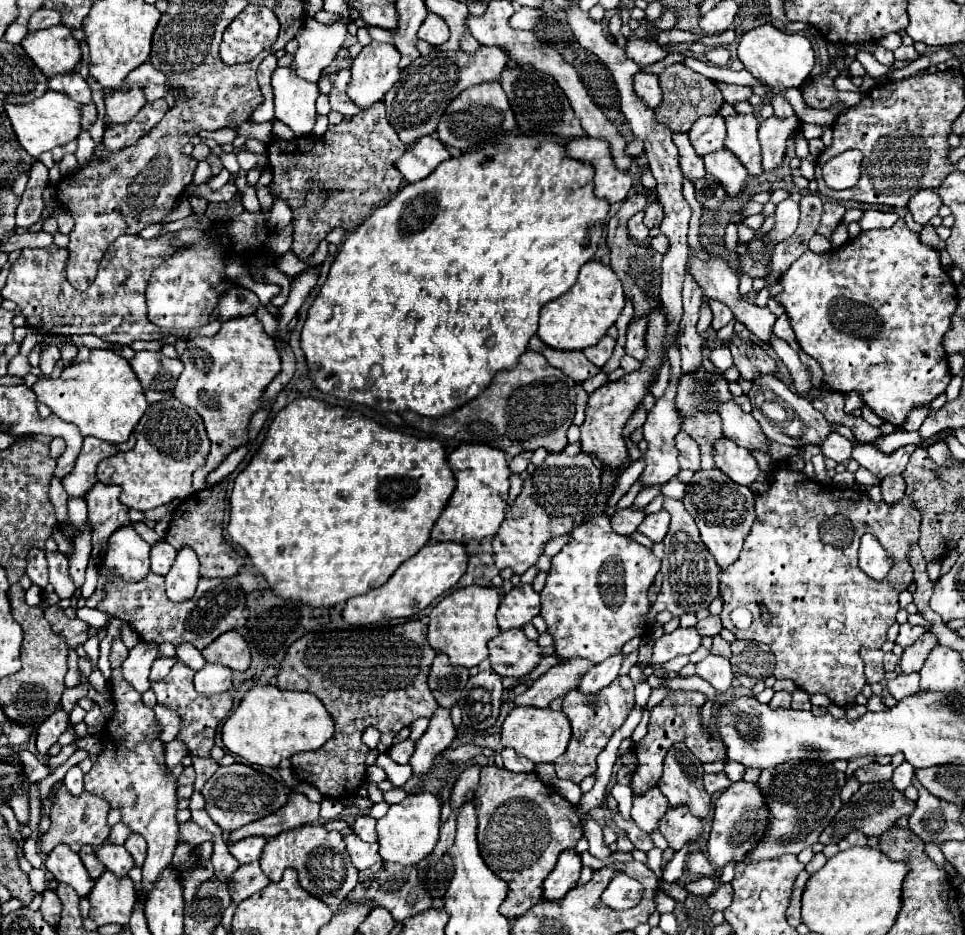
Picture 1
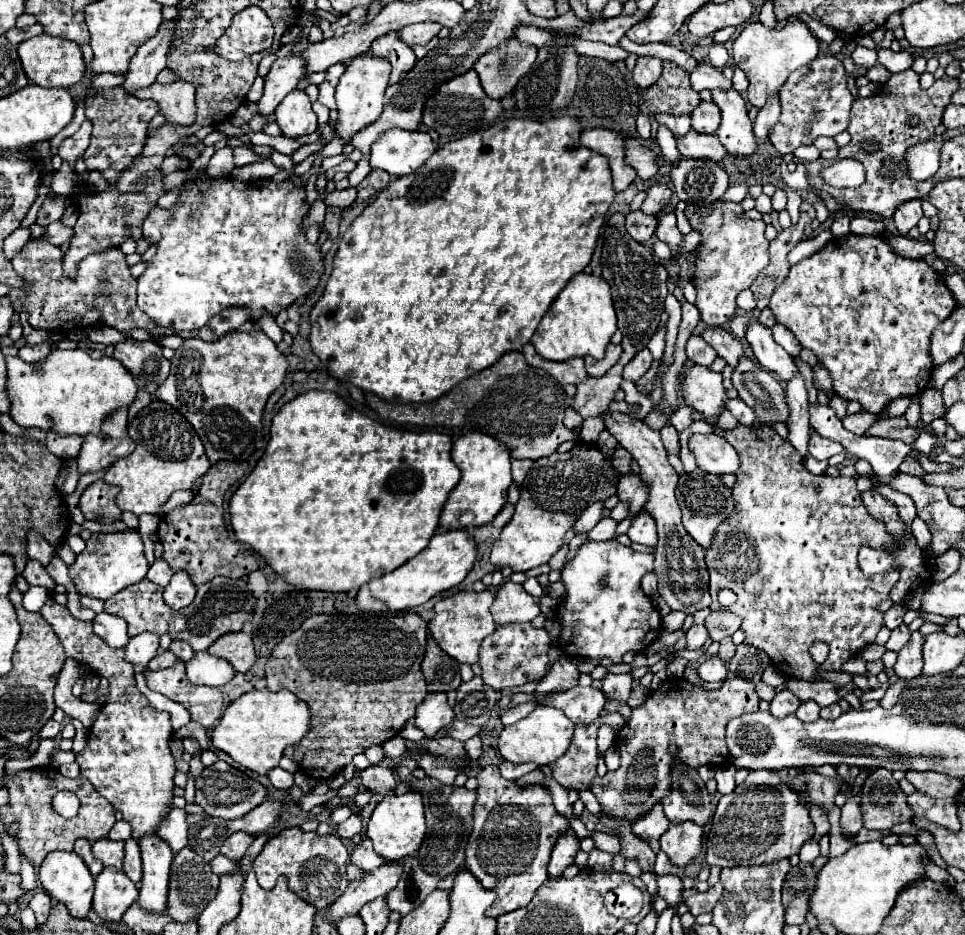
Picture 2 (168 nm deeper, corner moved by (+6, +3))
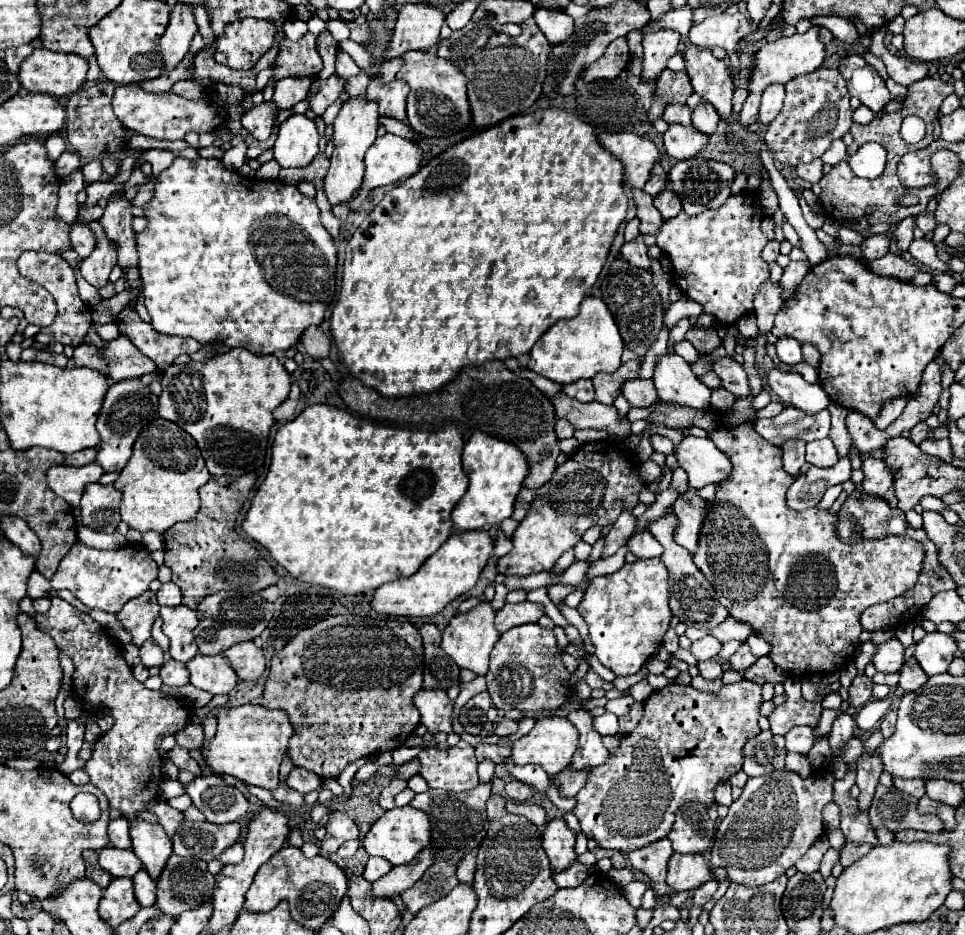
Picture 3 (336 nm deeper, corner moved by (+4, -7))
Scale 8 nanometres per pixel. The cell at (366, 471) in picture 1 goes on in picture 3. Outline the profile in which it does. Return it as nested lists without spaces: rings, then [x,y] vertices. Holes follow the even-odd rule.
[[[329,404],[309,406],[295,420],[287,422],[285,426],[277,430],[275,440],[273,440],[271,468],[263,484],[255,492],[255,498],[251,502],[251,508],[247,510],[247,516],[241,528],[251,540],[265,546],[271,558],[279,566],[283,566],[293,578],[307,584],[321,586],[321,588],[329,588],[341,594],[365,594],[369,590],[379,588],[385,582],[415,574],[419,566],[451,536],[451,510],[461,500],[461,496],[465,494],[469,486],[469,478],[463,474],[463,468],[461,468],[461,452],[463,452],[463,436],[455,426],[447,426],[439,432],[415,432],[415,430],[383,426],[373,420],[353,416],[347,410],[341,410]]]

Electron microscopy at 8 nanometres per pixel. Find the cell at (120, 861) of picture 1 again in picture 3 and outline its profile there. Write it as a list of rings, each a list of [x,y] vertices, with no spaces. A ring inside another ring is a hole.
[[[109,846],[109,848],[99,850],[99,866],[115,878],[117,876],[133,878],[135,872],[141,868],[141,862],[133,850],[119,850],[119,848]]]

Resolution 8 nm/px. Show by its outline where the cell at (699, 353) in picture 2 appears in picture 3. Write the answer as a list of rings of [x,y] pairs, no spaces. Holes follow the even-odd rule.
[[[687,340],[675,344],[675,354],[679,354],[681,358],[685,358],[687,362],[697,362],[697,360],[699,360],[699,352],[697,352],[695,346],[691,346],[691,342],[687,342]]]

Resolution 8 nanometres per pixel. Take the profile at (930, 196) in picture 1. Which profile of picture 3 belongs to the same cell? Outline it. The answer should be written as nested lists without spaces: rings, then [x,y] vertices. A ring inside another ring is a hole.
[[[909,216],[905,220],[901,220],[895,228],[895,236],[897,236],[897,246],[899,250],[907,250],[909,244],[913,242],[913,228],[915,228],[915,216]]]

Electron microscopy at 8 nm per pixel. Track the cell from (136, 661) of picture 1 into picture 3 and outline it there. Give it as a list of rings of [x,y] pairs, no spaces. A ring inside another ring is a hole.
[[[147,640],[147,642],[139,648],[139,656],[141,656],[141,664],[143,664],[145,668],[163,666],[163,662],[165,662],[163,650],[161,650],[153,640]]]

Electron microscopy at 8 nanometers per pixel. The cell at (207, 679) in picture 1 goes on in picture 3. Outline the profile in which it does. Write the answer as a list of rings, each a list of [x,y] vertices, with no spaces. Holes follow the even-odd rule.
[[[197,654],[191,662],[187,662],[187,670],[191,674],[193,686],[205,692],[211,692],[215,696],[229,694],[237,684],[237,674],[223,658],[223,654],[217,654],[217,656]]]

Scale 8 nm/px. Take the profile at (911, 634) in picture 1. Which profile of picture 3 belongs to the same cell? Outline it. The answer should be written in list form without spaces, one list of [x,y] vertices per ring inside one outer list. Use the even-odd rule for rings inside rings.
[[[893,638],[893,640],[877,646],[873,664],[879,672],[899,672],[903,666],[903,656],[905,656],[903,644],[897,638]]]

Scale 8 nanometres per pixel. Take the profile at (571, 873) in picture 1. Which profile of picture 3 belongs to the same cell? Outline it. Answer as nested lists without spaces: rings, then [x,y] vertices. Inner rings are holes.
[[[555,818],[543,830],[543,846],[551,860],[553,872],[567,870],[575,860],[575,832],[567,828],[563,818]]]

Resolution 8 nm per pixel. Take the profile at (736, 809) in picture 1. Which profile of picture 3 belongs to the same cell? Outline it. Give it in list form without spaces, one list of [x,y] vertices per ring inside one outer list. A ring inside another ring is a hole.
[[[779,770],[779,774],[749,778],[743,794],[729,806],[729,814],[719,824],[711,850],[711,866],[725,868],[733,882],[751,888],[783,876],[823,836],[821,810],[831,802],[831,786],[831,774],[811,774],[803,780],[793,772]]]

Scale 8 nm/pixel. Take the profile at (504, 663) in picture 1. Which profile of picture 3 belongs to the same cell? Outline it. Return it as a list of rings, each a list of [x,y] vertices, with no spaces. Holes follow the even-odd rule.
[[[523,624],[523,626],[515,626],[509,632],[501,634],[499,642],[495,644],[495,648],[491,650],[491,664],[489,664],[489,672],[485,674],[487,678],[487,692],[491,694],[493,706],[501,708],[501,710],[549,710],[549,708],[557,708],[565,702],[565,698],[569,696],[569,672],[565,670],[563,662],[561,662],[561,650],[557,648],[557,640],[553,636],[551,630],[543,630],[539,624]]]

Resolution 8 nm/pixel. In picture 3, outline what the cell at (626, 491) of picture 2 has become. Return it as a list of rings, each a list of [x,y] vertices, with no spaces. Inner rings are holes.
[[[623,508],[621,514],[619,514],[619,518],[617,518],[617,522],[613,524],[611,532],[605,538],[605,550],[603,550],[601,558],[611,556],[621,546],[625,546],[627,540],[629,540],[629,536],[635,532],[635,528],[637,528],[637,518],[633,516],[633,512],[629,508]]]

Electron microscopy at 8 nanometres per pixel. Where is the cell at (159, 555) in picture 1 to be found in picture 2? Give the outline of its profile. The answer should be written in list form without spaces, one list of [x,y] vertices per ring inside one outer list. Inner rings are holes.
[[[155,560],[155,564],[147,572],[147,580],[155,582],[161,588],[165,588],[165,584],[169,584],[171,576],[173,576],[173,570],[169,568],[169,564],[165,560]]]

